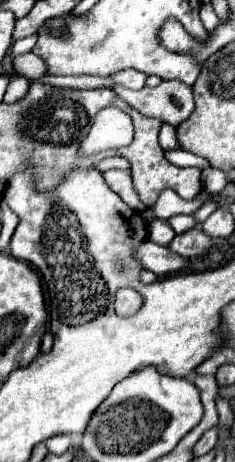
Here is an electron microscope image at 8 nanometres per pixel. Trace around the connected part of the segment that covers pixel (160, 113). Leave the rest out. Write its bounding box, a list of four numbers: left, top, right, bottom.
[111,80,195,126]

